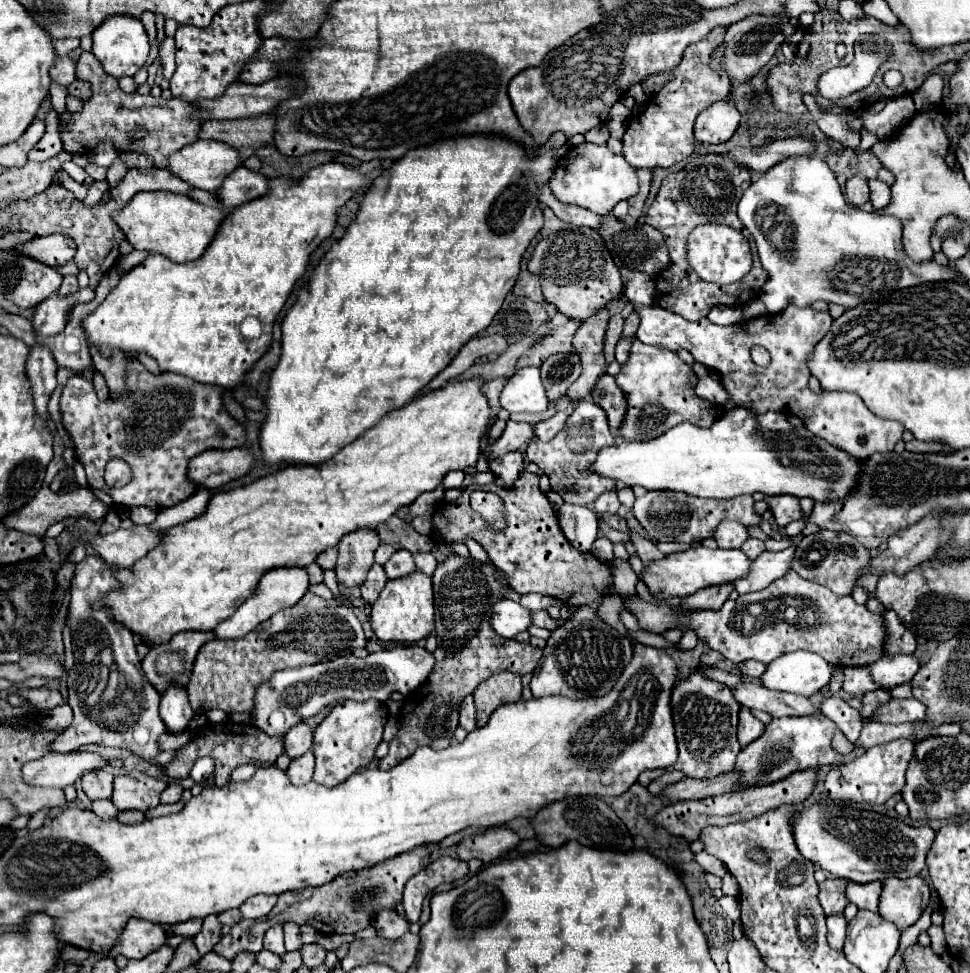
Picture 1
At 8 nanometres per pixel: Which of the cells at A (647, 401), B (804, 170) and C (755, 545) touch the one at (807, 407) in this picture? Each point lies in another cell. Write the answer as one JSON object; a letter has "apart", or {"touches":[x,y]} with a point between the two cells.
{"A":{"touches":[655,345]},"B":{"touches":[787,307]},"C":"apart"}

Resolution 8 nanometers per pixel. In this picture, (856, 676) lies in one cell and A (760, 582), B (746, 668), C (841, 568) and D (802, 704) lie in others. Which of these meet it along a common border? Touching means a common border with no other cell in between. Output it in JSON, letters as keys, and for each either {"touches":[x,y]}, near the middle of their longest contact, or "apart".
{"A":"apart","B":"apart","C":"apart","D":"apart"}

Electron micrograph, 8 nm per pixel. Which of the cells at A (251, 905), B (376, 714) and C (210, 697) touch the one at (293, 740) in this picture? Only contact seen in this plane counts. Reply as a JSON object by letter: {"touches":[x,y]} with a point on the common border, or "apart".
{"A":"apart","B":{"touches":[312,739]},"C":"apart"}

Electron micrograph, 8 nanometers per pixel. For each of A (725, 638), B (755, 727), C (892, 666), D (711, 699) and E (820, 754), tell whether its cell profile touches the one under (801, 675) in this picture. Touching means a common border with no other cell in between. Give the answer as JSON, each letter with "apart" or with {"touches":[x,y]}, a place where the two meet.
{"A":{"touches":[790,652]},"B":"apart","C":"apart","D":"apart","E":"apart"}

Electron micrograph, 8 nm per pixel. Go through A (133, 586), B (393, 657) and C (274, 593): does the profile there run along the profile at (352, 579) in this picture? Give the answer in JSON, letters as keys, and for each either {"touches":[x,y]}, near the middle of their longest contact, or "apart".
{"A":{"touches":[354,531]},"B":"apart","C":"apart"}

